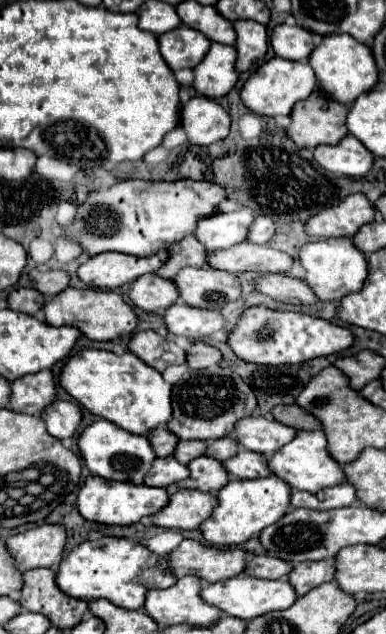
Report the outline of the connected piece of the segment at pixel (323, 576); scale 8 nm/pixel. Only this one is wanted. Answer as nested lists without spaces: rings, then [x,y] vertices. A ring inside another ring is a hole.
[[[318,561],[318,563],[296,563],[288,575],[288,583],[294,587],[296,595],[302,597],[310,589],[334,579],[334,563]]]

